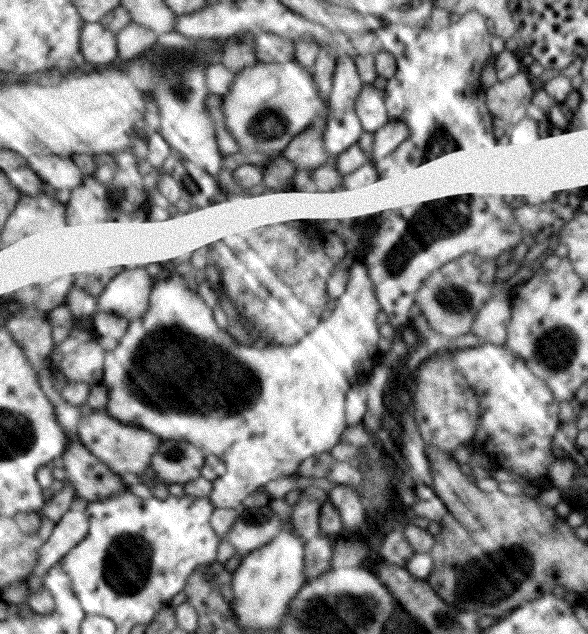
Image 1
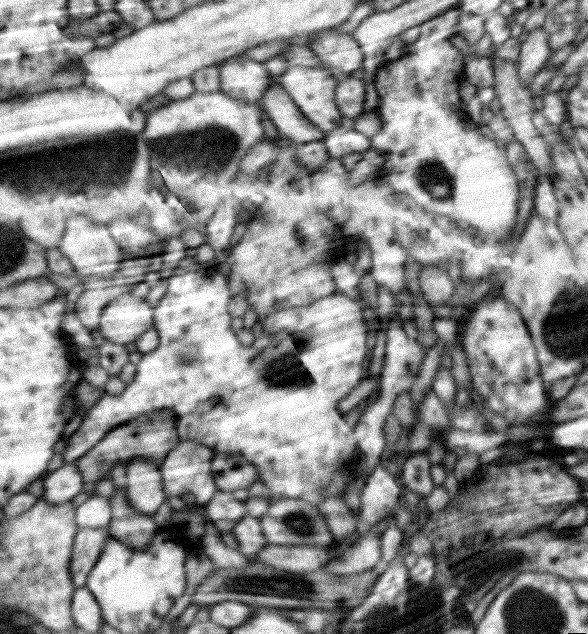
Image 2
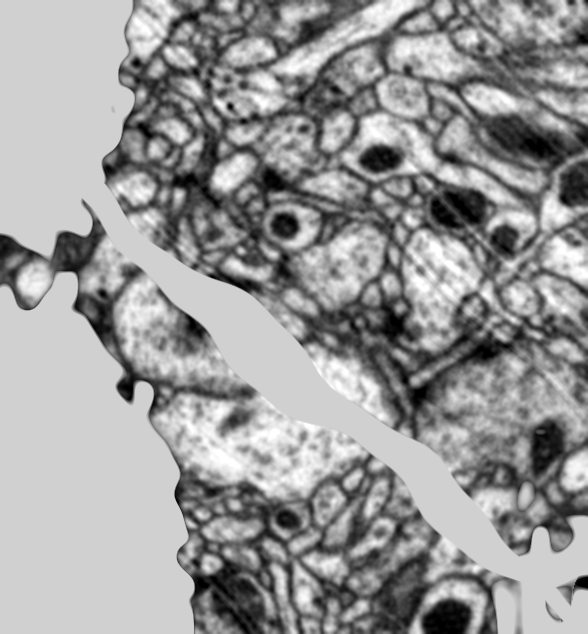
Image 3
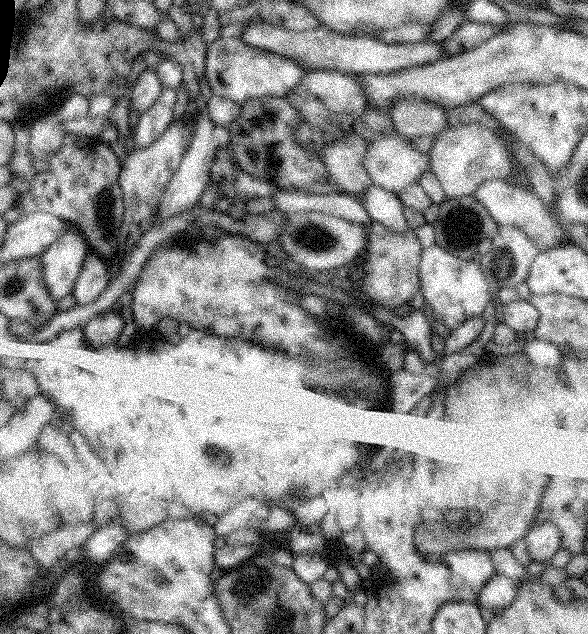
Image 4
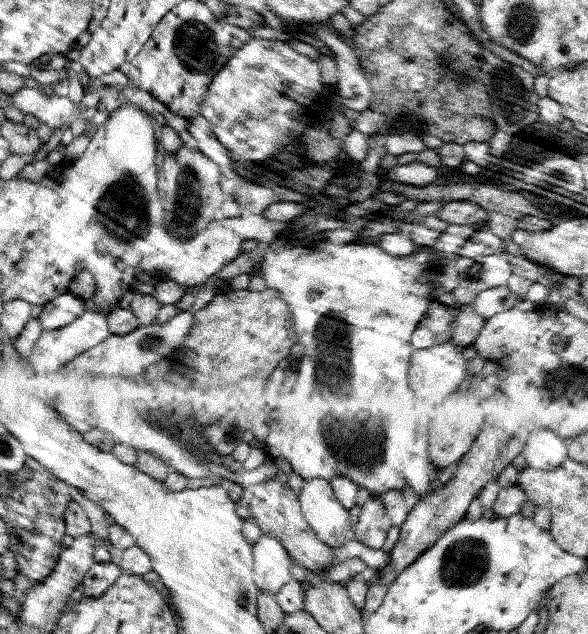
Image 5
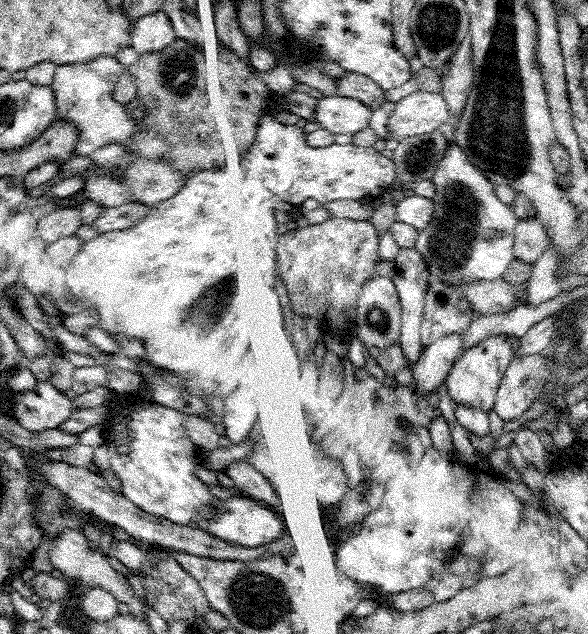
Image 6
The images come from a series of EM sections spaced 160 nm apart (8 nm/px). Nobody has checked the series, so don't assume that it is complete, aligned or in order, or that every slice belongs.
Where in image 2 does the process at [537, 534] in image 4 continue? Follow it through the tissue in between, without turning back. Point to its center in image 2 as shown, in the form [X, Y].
[63, 485]

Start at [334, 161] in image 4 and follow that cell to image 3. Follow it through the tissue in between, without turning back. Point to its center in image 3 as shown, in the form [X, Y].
[334, 124]

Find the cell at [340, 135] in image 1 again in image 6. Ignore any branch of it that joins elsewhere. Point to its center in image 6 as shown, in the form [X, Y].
[475, 377]

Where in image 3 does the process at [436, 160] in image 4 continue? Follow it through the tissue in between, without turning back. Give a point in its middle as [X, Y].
[457, 141]

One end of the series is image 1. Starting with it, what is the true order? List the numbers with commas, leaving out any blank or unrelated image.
1, 5, 2, 6, 3, 4

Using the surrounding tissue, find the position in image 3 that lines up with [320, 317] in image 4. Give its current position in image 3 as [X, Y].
[297, 298]

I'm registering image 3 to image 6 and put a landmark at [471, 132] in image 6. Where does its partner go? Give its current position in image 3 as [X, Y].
[499, 167]

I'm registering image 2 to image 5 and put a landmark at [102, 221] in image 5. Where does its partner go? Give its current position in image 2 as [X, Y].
[418, 143]

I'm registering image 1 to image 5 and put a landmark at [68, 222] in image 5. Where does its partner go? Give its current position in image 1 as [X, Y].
[444, 117]

